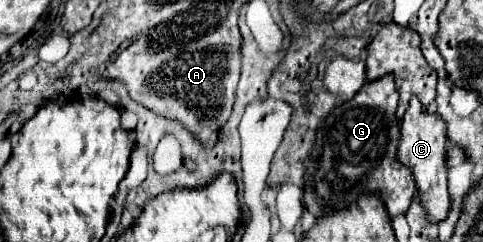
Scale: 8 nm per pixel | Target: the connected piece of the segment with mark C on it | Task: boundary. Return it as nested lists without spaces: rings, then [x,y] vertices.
[[[411,100],[409,108],[405,112],[405,118],[401,122],[401,140],[399,140],[395,158],[399,160],[399,164],[403,164],[411,170],[411,176],[415,180],[415,190],[417,190],[415,194],[425,208],[425,216],[433,222],[441,222],[451,208],[451,198],[449,198],[449,190],[447,190],[445,146],[447,146],[445,122],[441,118],[437,118],[435,114],[423,112],[419,100]]]

